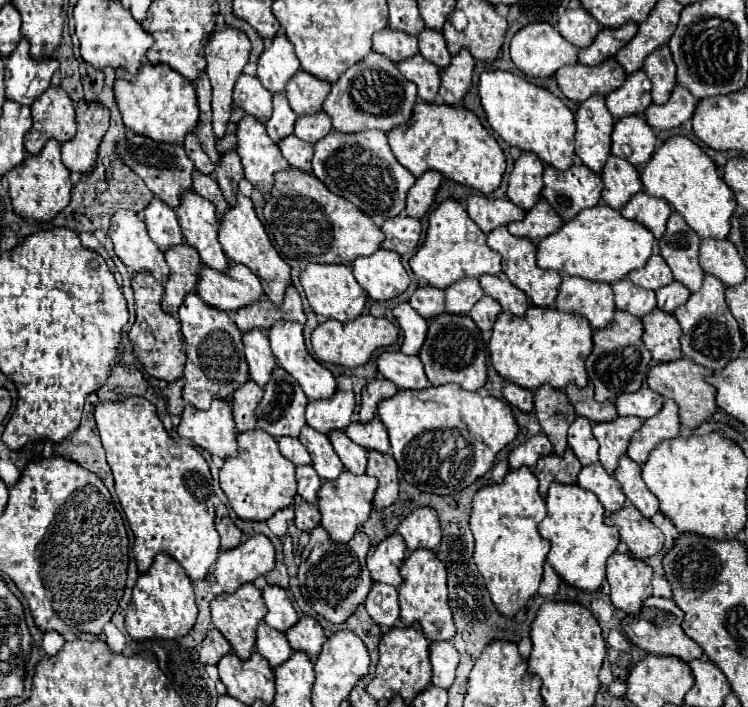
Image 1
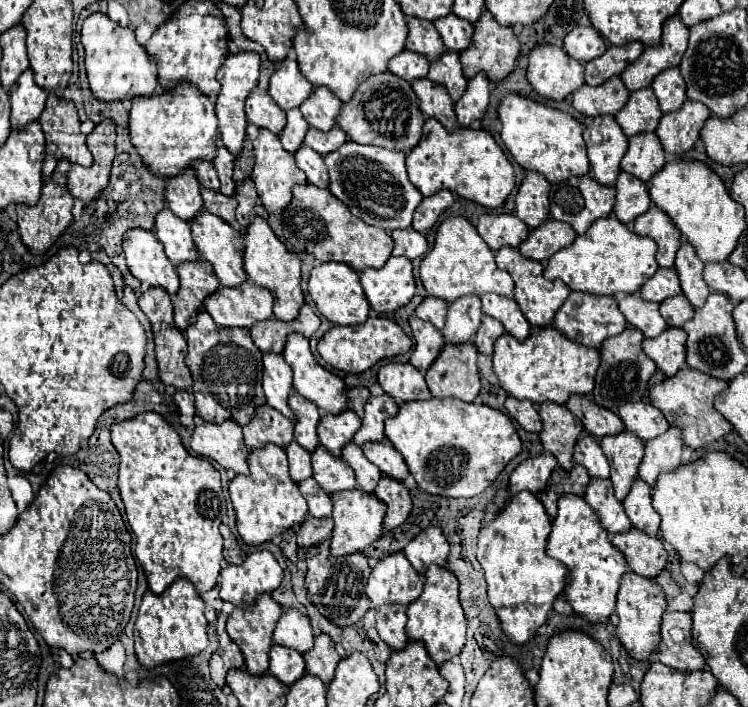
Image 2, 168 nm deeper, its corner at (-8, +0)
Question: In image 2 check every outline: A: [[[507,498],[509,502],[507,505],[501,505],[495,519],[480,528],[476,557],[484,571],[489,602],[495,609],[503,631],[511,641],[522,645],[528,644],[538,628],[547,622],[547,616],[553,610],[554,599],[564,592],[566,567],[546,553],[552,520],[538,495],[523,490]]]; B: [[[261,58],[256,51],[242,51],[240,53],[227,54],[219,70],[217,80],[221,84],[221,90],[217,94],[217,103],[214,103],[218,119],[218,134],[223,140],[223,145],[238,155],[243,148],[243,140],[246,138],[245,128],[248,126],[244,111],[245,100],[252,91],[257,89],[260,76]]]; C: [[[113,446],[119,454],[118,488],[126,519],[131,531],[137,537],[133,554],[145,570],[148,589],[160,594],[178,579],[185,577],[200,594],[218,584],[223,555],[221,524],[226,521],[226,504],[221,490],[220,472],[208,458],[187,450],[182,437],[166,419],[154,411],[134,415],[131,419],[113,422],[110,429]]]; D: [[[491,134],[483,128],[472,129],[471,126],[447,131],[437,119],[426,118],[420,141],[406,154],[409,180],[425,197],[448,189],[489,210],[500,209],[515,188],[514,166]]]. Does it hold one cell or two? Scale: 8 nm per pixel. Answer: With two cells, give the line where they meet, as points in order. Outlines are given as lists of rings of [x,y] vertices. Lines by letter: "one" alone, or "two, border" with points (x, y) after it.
A: one
B: one
C: one
D: one

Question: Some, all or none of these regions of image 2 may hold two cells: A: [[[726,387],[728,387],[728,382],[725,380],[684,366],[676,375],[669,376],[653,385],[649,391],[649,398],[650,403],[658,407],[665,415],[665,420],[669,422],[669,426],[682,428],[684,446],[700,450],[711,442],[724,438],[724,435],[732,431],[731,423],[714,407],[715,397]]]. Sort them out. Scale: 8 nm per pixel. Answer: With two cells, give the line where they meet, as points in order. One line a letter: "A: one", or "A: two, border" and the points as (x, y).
A: one

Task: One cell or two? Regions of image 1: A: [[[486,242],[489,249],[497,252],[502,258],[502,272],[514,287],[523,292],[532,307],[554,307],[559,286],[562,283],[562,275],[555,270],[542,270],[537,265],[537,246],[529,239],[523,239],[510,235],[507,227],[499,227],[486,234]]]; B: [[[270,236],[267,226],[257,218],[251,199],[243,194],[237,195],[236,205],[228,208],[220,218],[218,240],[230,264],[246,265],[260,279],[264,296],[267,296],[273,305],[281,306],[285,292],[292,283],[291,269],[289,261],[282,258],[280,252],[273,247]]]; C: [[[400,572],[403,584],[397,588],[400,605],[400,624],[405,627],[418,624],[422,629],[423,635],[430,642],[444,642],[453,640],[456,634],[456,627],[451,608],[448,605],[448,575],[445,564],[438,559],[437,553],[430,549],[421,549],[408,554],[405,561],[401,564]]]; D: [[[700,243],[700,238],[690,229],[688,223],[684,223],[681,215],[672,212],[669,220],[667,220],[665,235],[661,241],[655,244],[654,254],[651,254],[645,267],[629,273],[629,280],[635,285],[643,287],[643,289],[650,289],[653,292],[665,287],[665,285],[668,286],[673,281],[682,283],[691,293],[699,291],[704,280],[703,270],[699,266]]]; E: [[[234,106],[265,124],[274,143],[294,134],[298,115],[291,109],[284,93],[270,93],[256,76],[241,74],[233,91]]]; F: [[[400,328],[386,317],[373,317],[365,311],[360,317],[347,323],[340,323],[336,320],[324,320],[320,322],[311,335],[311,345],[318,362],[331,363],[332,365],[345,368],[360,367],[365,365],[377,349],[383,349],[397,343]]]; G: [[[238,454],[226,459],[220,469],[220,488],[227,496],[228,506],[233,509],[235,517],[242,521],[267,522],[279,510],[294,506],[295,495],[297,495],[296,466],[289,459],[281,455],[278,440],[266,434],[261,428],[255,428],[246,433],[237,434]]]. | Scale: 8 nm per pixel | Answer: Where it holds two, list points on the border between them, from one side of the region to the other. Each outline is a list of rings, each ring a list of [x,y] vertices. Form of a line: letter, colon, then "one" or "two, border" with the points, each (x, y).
A: one
B: one
C: one
D: two, border (655, 251), (666, 262), (674, 280)
E: two, border (273, 94), (271, 98), (272, 112), (265, 122)
F: one
G: one

